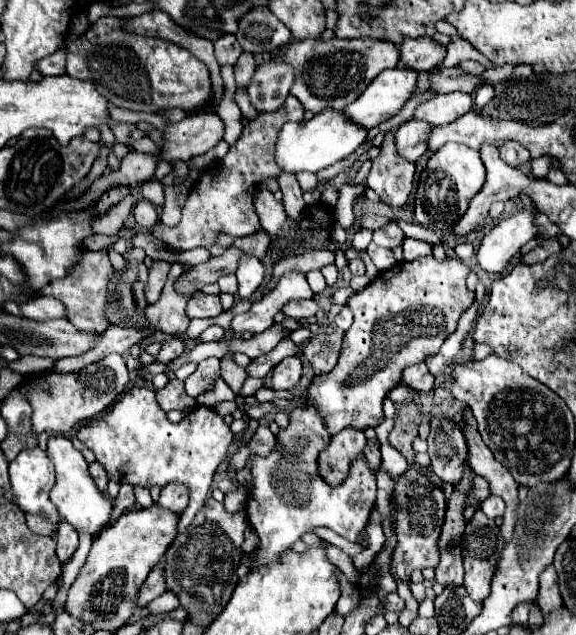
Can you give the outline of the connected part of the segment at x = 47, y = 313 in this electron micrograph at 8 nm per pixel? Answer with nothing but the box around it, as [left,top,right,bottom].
[20,297,64,321]

